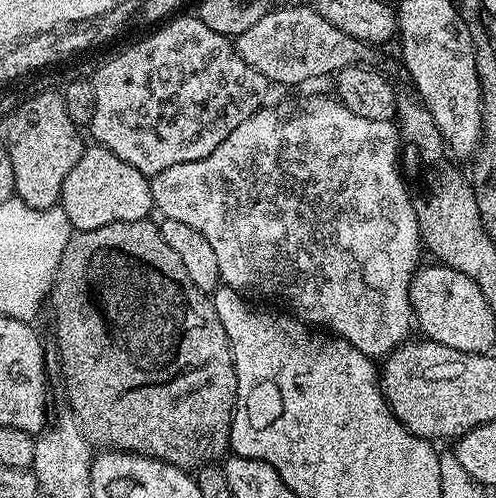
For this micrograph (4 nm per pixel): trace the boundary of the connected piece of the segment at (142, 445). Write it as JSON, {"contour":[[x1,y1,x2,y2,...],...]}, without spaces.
{"contour":[[147,219,108,223,92,231,78,231,71,236,68,247,64,247,48,298,49,308,54,308,54,337,58,340,58,361,62,364,62,385,70,400,69,412,74,414,91,446,102,451,139,453,141,457,160,459,177,469,197,471,204,465,221,462,230,449,230,424,234,418,234,400,238,398,236,367,230,340,224,331,224,323,220,323,220,315,216,315,213,300,192,283,180,255,164,243,164,235,160,235,158,225,152,222]]}

